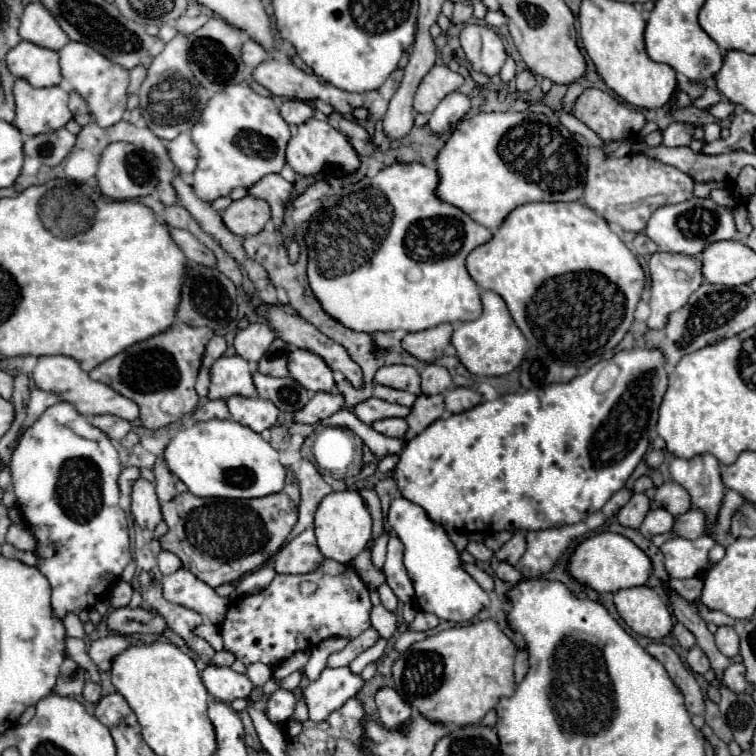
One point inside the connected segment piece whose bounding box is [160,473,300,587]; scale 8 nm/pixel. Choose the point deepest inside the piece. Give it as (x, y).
(234, 537)

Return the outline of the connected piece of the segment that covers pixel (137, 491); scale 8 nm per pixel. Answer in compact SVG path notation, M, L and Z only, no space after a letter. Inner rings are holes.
M140 479L140 481L136 481L136 485L132 485L130 511L132 511L132 517L136 519L136 523L148 531L152 531L162 521L158 497L156 497L154 485L150 481Z

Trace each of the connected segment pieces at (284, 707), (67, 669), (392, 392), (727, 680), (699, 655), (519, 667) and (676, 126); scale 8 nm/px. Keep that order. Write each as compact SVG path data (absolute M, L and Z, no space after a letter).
M278 689L268 697L266 715L272 723L284 723L294 715L294 709L298 705L298 697L288 689Z
M64 659L54 693L64 695L64 697L80 697L84 691L84 685L86 685L86 677L88 677L86 669L82 669L72 659Z
M374 383L374 397L384 399L384 401L390 401L390 403L404 405L404 407L412 407L412 403L416 399L416 395L412 395L408 391L392 389L392 387L386 387L386 385L380 385L380 383Z
M732 663L722 677L722 683L732 689L734 693L742 693L748 689L748 681L744 679L744 665L742 663Z
M694 645L692 649L688 649L686 661L692 667L692 671L696 671L696 673L706 673L710 669L710 661L708 661L708 657L704 655L704 651L698 645Z
M520 649L520 651L516 653L516 663L514 663L516 683L520 683L526 673L528 673L528 651L526 651L526 649Z
M672 123L666 131L664 131L664 141L662 145L666 147L678 147L678 145L688 145L692 141L692 125L688 123Z

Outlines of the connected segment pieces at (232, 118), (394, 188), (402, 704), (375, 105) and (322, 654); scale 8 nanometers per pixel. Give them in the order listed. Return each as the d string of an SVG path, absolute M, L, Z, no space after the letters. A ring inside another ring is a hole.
M228 85L228 89L216 93L208 101L200 121L192 127L192 141L196 143L196 147L200 151L198 165L196 165L194 175L192 175L194 193L202 201L210 203L218 197L228 195L234 187L250 187L256 181L260 181L264 175L280 173L280 169L286 163L284 151L286 151L288 139L290 139L288 123L280 117L280 111L270 97L256 95L248 85Z
M394 163L394 165L386 165L384 169L380 169L374 179L372 177L364 177L362 181L356 183L356 187L352 191L346 191L342 195L330 195L326 201L328 207L322 207L320 211L316 211L310 219L310 225L308 225L308 233L304 237L306 241L306 247L308 247L308 283L310 283L310 289L316 293L316 299L320 301L322 309L330 315L330 317L336 317L336 321L340 321L342 325L348 325L348 329L356 329L356 331L366 331L366 333L372 333L372 331L396 331L396 329L404 329L406 333L414 333L414 331L424 331L424 329L430 329L430 327L436 327L440 323L456 323L456 321L474 321L480 317L482 313L482 305L480 305L480 291L478 291L478 285L472 281L472 277L468 275L466 267L464 267L464 261L468 257L468 253L486 243L492 233L482 227L480 223L472 221L464 211L460 211L458 207L454 205L448 205L444 201L440 201L436 195L434 195L434 189L436 189L436 183L438 183L438 175L436 175L436 169L432 167L426 167L422 163Z
M382 687L376 693L376 707L384 727L398 729L412 717L412 707L396 693L394 687Z
M274 59L260 63L260 65L254 69L252 77L254 77L256 83L264 85L264 87L266 87L272 95L276 95L276 97L300 99L300 101L322 99L324 103L330 103L330 105L332 105L338 113L342 113L342 115L348 115L354 107L366 107L366 109L370 109L370 115L372 115L374 119L382 119L384 113L386 113L386 109L388 109L388 101L392 99L392 95L396 93L398 85L400 85L400 81L402 81L402 69L396 69L396 71L384 81L382 87L378 87L378 89L374 89L374 91L366 91L366 93L350 93L350 91L338 89L338 87L334 87L332 83L324 81L322 77L308 75L308 73L304 73L302 69L294 67L292 63L282 63L282 61L274 61Z
M332 637L322 641L320 645L316 645L316 647L312 649L310 661L308 661L306 669L304 669L304 675L306 675L308 679L318 679L318 675L320 675L322 669L326 667L326 657L334 651L334 647L332 646L337 646L337 651L340 651L347 643L348 640L345 638Z

